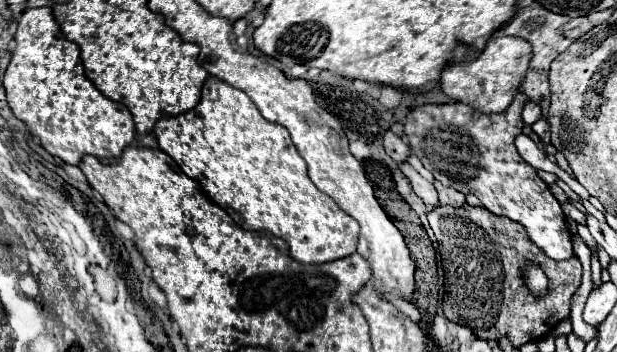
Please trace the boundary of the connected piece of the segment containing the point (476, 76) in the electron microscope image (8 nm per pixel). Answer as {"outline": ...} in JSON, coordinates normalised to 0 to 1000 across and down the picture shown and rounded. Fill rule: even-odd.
{"outline":[[[796,105],[770,173],[731,185],[715,207],[715,259],[734,287],[763,298],[776,321],[815,321],[841,264],[861,162],[864,151],[854,116],[841,105]]]}

